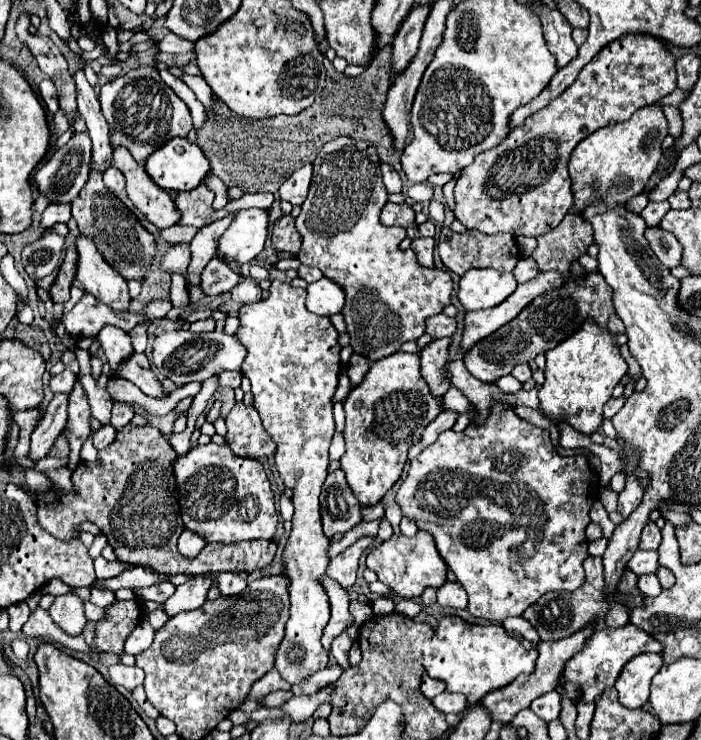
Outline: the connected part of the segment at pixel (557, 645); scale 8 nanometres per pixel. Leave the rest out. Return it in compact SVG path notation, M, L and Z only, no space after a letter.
M590 625L590 627L586 627L586 629L582 629L582 631L574 633L574 635L570 635L570 637L566 637L566 639L558 639L558 641L542 641L542 643L538 645L538 649L540 649L540 657L538 657L538 661L536 661L536 671L534 671L530 677L520 675L512 685L506 685L504 689L496 689L496 691L488 693L488 697L484 697L482 701L478 701L478 705L484 707L484 709L488 709L492 721L510 723L510 721L516 717L518 711L530 707L532 699L540 697L542 693L548 693L548 691L556 689L556 685L558 685L558 677L560 677L560 673L562 673L562 669L564 669L564 663L566 663L574 653L578 653L578 651L582 649L584 641L588 639L588 635L590 635L592 631L594 631L594 629L592 629L592 625Z

